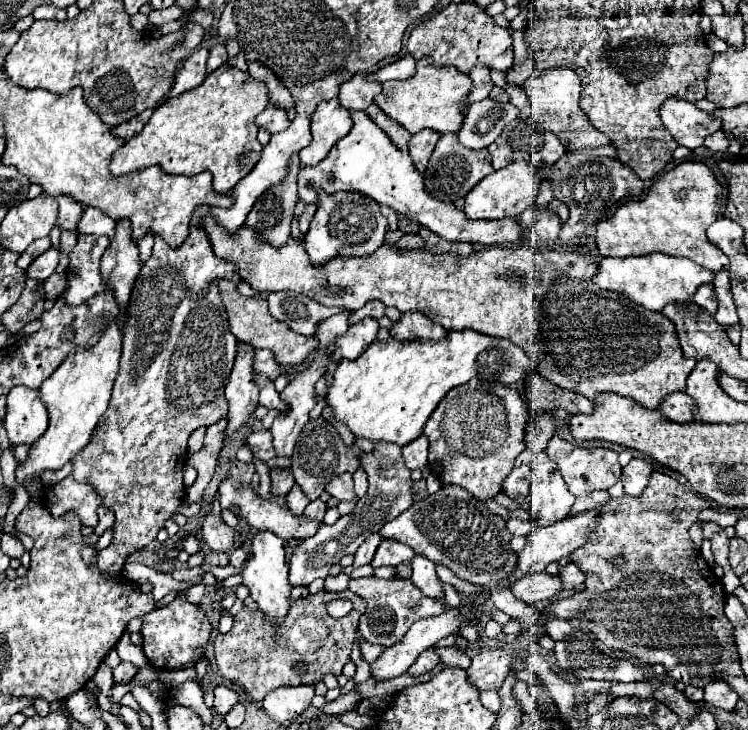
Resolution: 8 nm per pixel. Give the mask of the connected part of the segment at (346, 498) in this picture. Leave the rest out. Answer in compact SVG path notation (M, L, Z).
M341 474L335 480L331 480L327 484L325 492L329 492L339 502L357 502L357 496L353 492L353 478L351 478L351 474Z

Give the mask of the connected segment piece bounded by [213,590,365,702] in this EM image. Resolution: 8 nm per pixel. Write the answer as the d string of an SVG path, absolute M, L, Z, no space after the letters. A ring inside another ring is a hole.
M351 590L345 592L319 592L305 600L291 602L289 616L279 626L277 634L273 626L263 618L259 610L249 610L247 606L233 618L233 628L227 634L215 638L215 658L221 676L245 688L245 692L255 700L263 700L267 692L281 686L301 686L317 684L327 672L339 676L355 642L355 632L359 626L359 616L365 612L365 600ZM333 598L353 598L353 610L345 618L331 618L325 610L327 602ZM317 630L317 638L315 638ZM279 638L279 640L275 640Z

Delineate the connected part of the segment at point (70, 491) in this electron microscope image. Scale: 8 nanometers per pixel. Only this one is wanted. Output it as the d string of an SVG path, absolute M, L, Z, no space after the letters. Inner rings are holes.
M67 476L63 482L45 488L45 506L51 516L63 516L75 512L83 526L97 526L97 508L101 498L95 494L93 486L77 482L73 476Z

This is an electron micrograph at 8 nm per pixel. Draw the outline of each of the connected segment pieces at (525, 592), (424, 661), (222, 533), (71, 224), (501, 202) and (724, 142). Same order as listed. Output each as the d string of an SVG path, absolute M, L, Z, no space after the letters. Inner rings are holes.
M547 572L541 574L529 574L523 576L521 580L517 580L513 584L513 594L515 598L529 602L529 604L537 604L537 602L549 602L551 598L555 598L559 592L563 592L563 582L557 576L549 576Z
M430 649L423 652L415 663L407 671L412 676L421 676L425 672L431 671L439 663L439 656Z
M211 510L203 516L201 534L209 550L213 552L231 552L235 542L235 530L229 528L221 516L215 516Z
M57 196L59 202L59 218L57 218L57 226L61 230L73 232L77 234L77 220L81 220L81 212L83 206L75 200L71 200L69 196Z
M513 162L503 170L495 170L493 174L485 176L465 198L465 214L471 220L497 220L497 218L511 218L519 216L527 208L531 208L537 200L541 178L535 168L527 162Z
M719 130L719 132L715 132L715 134L711 134L711 136L705 138L705 146L707 146L709 150L713 150L713 152L727 152L729 140L727 140L727 136Z

